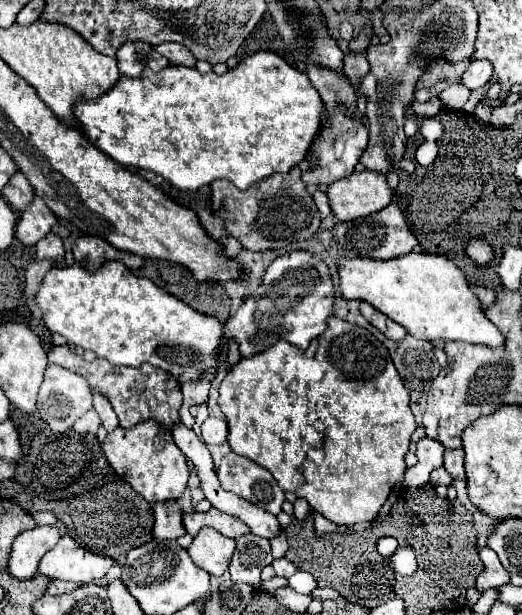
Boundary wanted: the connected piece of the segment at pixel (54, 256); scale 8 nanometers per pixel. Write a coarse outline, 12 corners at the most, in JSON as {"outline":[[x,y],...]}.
{"outline":[[48,233],[36,243],[36,261],[64,259],[58,235]]}

